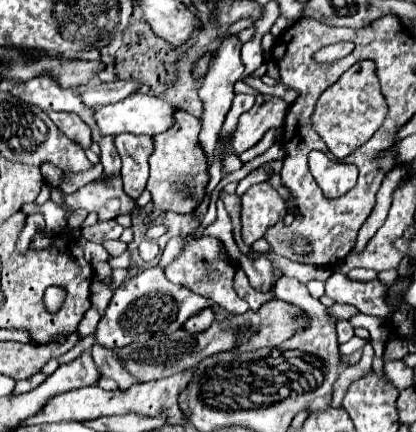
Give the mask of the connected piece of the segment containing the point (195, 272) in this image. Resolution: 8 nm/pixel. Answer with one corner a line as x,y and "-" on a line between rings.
203,236
199,240
187,240
187,246
183,250
183,254
179,254
173,264
167,266
165,270
165,276
167,280
171,280
173,284
181,284
181,286
187,286
189,290
201,294
201,296
207,296
211,300
215,300
223,312
227,314
241,314
245,310
249,310
249,304
245,300
241,300
237,296
237,292
233,290
233,276
235,276
235,268
229,266
227,262
221,260
219,256
219,250
221,250
221,244
217,238
213,236

